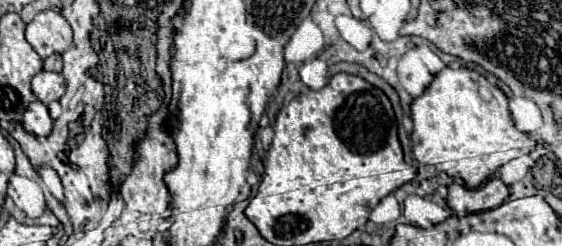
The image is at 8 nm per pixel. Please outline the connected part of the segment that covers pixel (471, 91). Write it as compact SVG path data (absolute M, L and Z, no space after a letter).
M445 67L437 77L431 81L429 89L411 103L411 119L413 119L413 155L421 165L433 165L438 171L445 172L449 177L463 179L465 185L469 187L479 187L485 183L503 163L527 155L533 151L535 141L527 135L521 133L509 113L507 97L505 93L491 85L485 77L461 67L461 69L451 69Z

